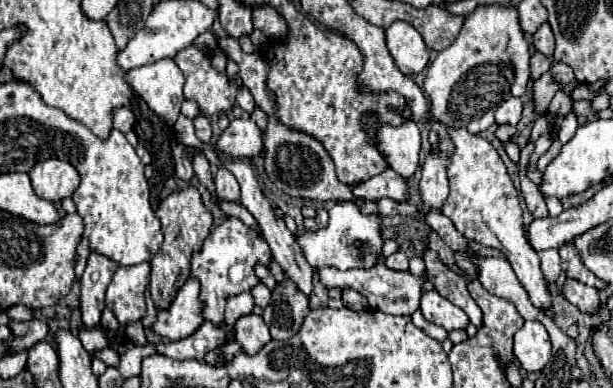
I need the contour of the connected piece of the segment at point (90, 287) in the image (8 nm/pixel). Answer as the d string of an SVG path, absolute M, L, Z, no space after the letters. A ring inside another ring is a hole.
M91 252L87 258L85 272L79 280L81 284L81 314L83 326L93 328L101 320L105 308L105 290L117 270L117 264L103 254Z

